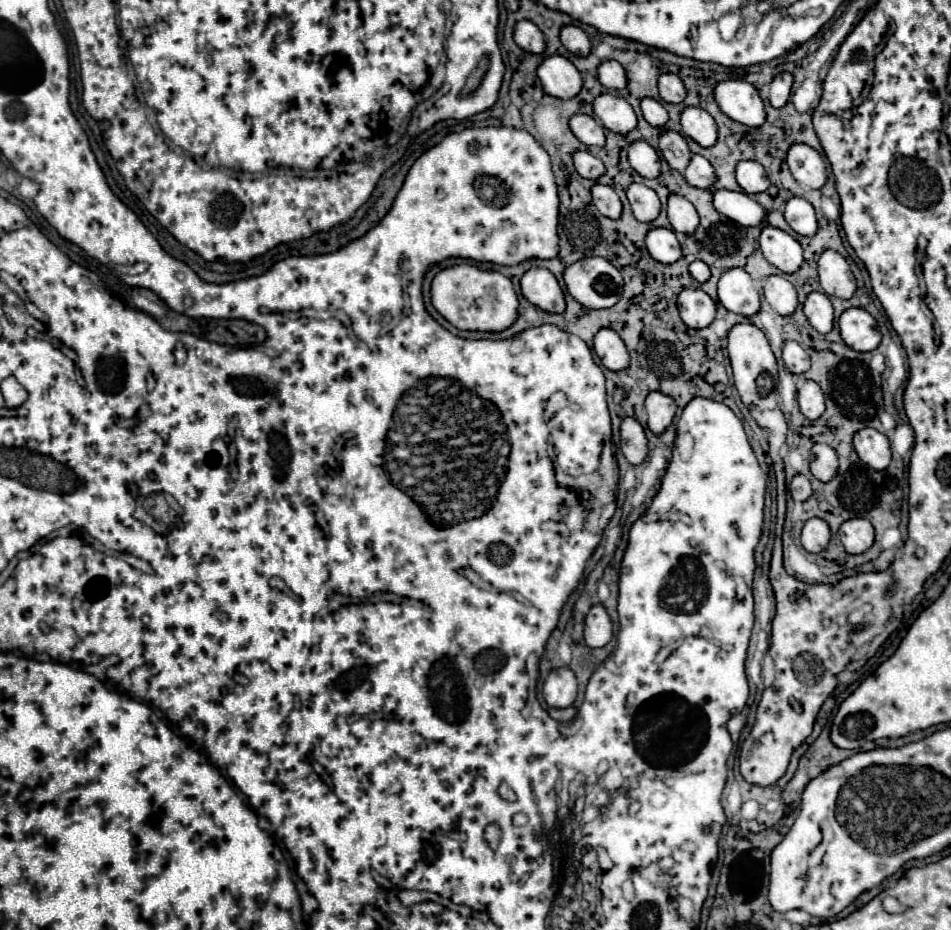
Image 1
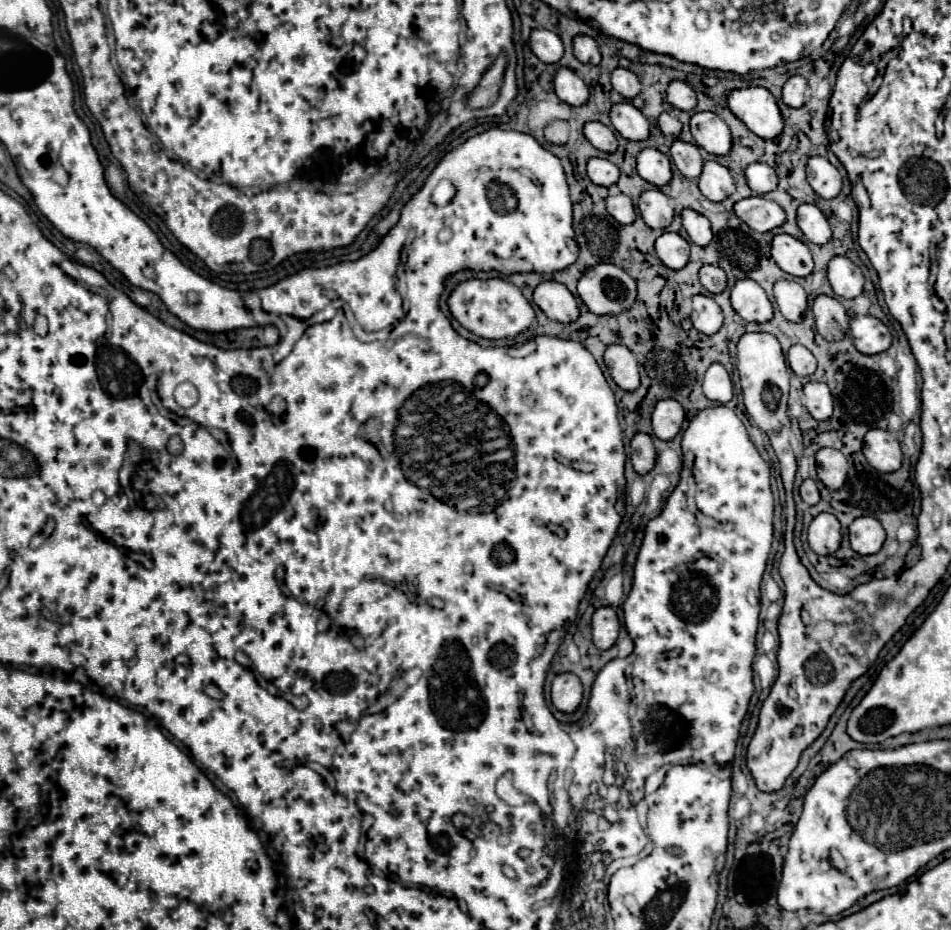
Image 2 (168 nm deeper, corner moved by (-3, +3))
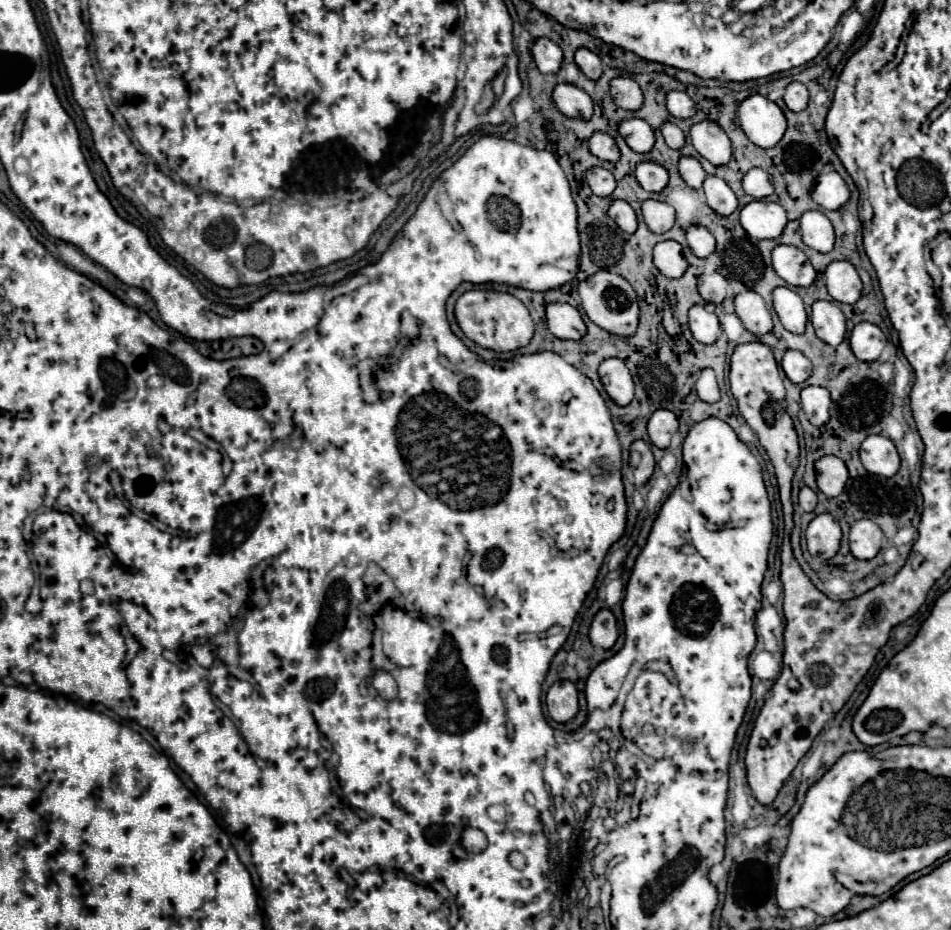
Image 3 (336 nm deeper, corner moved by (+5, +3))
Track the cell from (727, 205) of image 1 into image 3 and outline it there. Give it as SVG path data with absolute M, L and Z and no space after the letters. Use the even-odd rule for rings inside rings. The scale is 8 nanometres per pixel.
M753 201L741 209L741 225L753 239L777 239L787 225L787 213L779 203Z

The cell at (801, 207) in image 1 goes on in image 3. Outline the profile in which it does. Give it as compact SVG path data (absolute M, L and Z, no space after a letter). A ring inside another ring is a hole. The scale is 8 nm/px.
M807 211L799 219L801 235L805 245L819 253L829 253L835 243L835 233L831 221L821 211Z

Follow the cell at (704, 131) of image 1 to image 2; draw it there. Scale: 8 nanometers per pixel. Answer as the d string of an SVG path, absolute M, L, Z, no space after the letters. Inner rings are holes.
M695 113L691 117L691 133L695 143L711 155L725 155L731 149L729 127L715 113Z

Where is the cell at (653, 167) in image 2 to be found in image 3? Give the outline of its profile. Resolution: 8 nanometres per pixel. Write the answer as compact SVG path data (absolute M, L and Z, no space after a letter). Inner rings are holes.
M643 161L637 165L637 181L639 185L645 189L645 191L661 191L665 189L667 181L669 181L669 175L667 171L659 165L659 163L653 163L653 161Z

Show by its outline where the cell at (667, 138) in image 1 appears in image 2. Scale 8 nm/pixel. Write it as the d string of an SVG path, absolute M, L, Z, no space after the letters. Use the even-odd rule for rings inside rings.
M675 139L671 145L671 157L673 163L677 165L677 169L685 175L685 177L699 177L701 175L701 167L703 167L703 159L699 155L699 147L681 139Z

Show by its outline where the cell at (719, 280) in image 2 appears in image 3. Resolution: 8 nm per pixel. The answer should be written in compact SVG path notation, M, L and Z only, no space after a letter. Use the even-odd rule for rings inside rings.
M705 273L699 277L699 293L707 303L719 305L725 299L725 291L727 291L727 279L719 273Z

